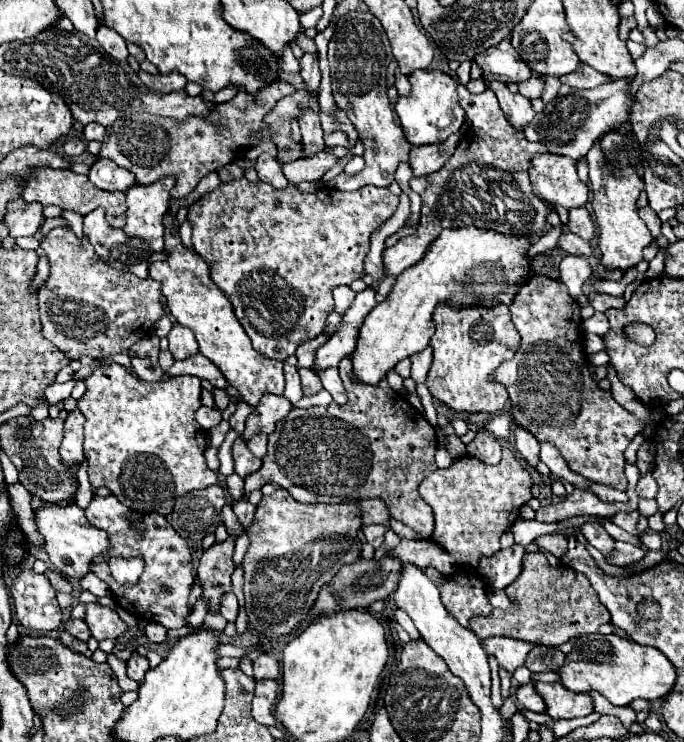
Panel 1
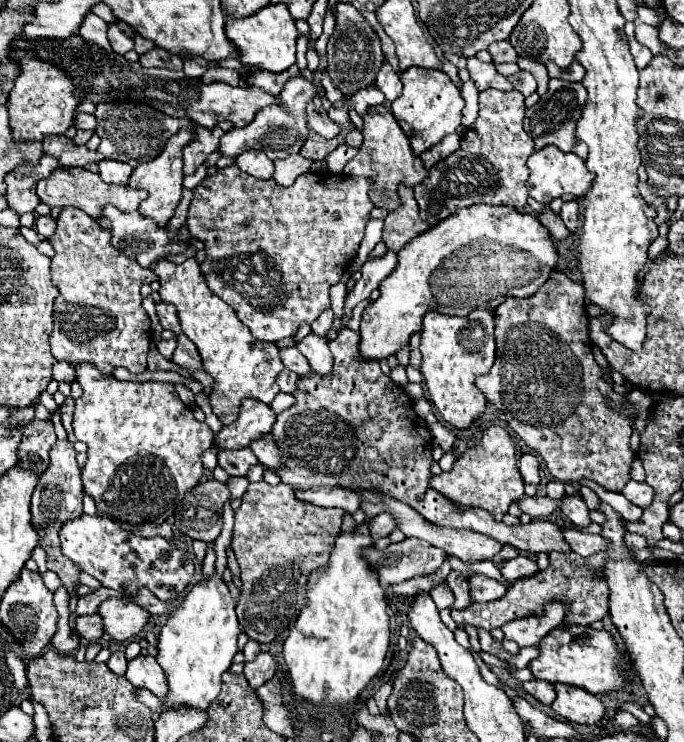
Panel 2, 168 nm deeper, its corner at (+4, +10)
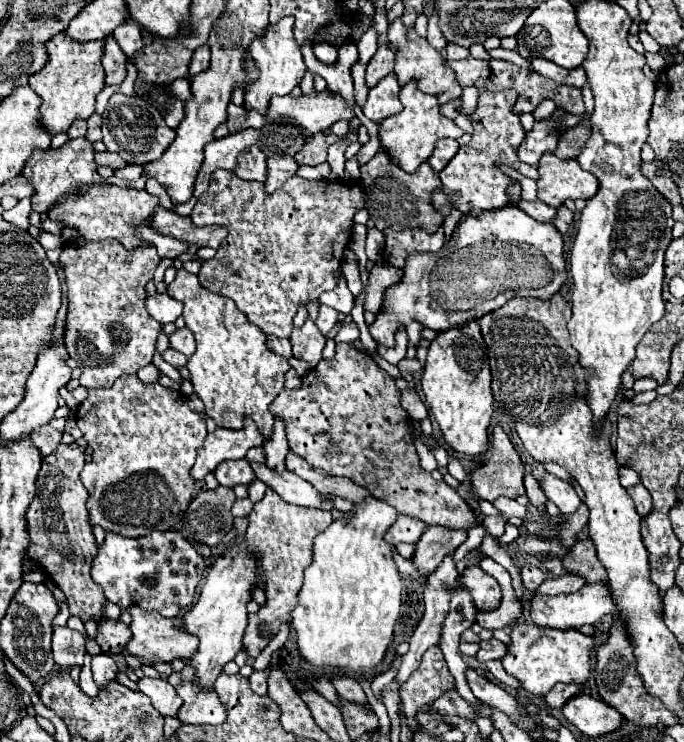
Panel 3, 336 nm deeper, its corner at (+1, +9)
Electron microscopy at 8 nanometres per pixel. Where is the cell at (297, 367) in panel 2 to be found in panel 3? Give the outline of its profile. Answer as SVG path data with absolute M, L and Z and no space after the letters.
M269 338L267 340L267 346L275 352L275 354L279 354L279 356L283 356L283 358L291 358L293 354L291 354L291 342L289 342L288 338Z

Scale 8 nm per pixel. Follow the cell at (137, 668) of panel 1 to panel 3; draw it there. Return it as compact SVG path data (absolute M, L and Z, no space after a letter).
M143 676L137 680L139 690L151 698L153 706L163 714L163 716L175 716L179 706L181 706L181 698L175 690L175 686L171 686L167 680L161 678L149 678Z

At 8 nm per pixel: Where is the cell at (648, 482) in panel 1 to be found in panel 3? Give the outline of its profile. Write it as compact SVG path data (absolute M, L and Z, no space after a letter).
M637 484L637 486L627 488L627 492L629 492L629 496L633 498L637 512L639 512L641 516L647 516L647 514L651 512L651 506L653 506L653 504L651 504L651 494L647 492L647 488L641 486L641 484Z

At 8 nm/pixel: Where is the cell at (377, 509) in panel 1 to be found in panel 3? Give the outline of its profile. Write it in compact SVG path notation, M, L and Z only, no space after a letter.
M251 462L251 468L255 470L255 476L271 486L283 500L297 504L297 506L309 506L309 508L321 508L321 510L333 510L333 498L325 498L319 494L307 480L299 478L297 474L283 472L275 474L265 464Z

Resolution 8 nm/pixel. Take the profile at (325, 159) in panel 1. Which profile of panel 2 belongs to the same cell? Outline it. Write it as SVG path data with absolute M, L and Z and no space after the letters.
M288 155L284 159L276 159L272 179L280 187L290 187L298 175L310 171L310 165L312 165L312 161L308 161L302 155Z

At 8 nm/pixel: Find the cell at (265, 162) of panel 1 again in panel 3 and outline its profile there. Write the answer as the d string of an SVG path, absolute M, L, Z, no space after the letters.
M251 146L249 150L245 150L245 154L239 156L239 166L235 168L235 174L243 180L257 180L257 182L265 182L267 178L267 158L265 154Z

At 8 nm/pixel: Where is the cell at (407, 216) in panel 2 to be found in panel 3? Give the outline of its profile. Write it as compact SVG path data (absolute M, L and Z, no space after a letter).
M413 228L413 230L407 230L407 232L387 230L383 234L387 238L385 260L395 268L403 268L405 258L411 252L437 252L445 244L443 228L439 228L433 234L427 232L427 230L421 230L421 228Z

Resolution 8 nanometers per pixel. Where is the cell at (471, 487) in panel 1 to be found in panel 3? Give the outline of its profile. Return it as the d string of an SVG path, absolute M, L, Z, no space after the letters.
M501 426L493 428L493 450L485 464L471 472L469 492L475 500L495 502L501 496L517 498L525 494L523 464Z

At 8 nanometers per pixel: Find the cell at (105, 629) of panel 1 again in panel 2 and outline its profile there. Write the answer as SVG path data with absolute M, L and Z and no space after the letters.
M124 597L106 599L98 613L104 619L104 631L116 641L136 639L150 621L150 613L144 607Z

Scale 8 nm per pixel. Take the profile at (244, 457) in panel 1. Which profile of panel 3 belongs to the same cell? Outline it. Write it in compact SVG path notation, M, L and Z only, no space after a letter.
M245 458L239 462L231 462L231 460L221 462L215 470L215 476L221 486L229 486L229 488L237 484L251 484L255 480L255 472Z

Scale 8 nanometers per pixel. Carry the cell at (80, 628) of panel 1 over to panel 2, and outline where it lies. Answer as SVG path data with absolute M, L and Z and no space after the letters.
M84 615L84 617L76 617L76 631L80 637L84 637L86 641L96 643L102 635L104 635L104 623L100 621L100 615Z

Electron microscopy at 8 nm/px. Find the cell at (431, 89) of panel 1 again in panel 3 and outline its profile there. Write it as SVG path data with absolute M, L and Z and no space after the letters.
M409 82L401 88L399 100L403 104L403 112L393 114L385 118L379 126L379 140L385 152L393 158L395 164L399 164L405 172L415 172L419 164L423 164L435 150L435 144L441 138L461 138L463 130L447 116L441 114L441 104L439 98L433 94L425 94L417 88L417 82Z

